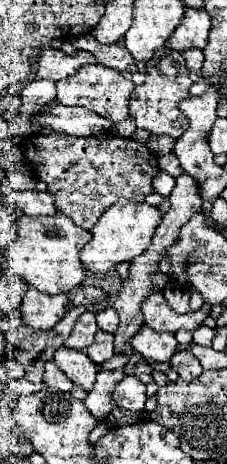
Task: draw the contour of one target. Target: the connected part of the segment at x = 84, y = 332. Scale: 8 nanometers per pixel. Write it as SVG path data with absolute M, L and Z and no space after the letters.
M84 313L78 317L70 337L66 339L66 347L72 347L72 349L80 349L80 351L86 351L86 347L92 343L94 335L100 331L98 323L96 323L96 315L94 313Z

